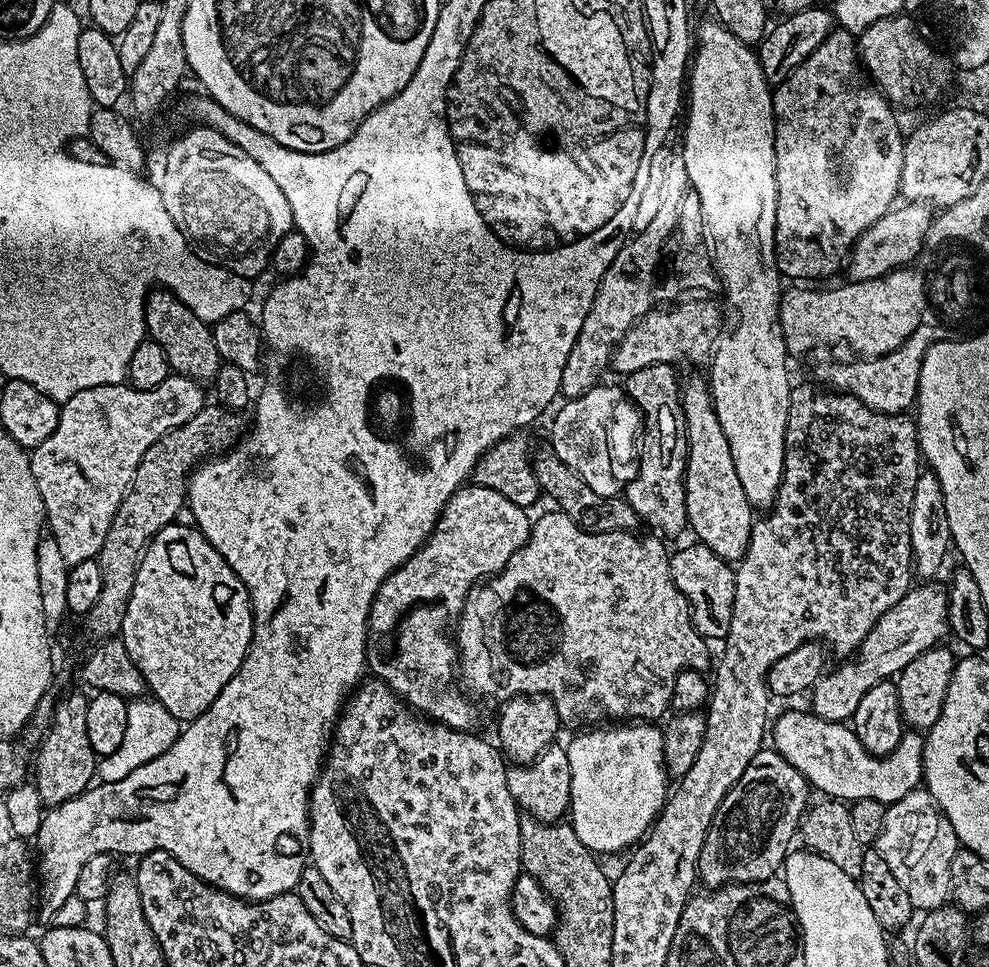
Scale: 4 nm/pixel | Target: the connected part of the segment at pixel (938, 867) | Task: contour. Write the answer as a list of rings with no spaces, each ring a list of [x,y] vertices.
[[[918,787],[906,794],[906,798],[898,798],[898,802],[885,807],[882,830],[874,850],[882,854],[882,862],[890,866],[890,874],[894,874],[902,890],[906,890],[913,909],[931,910],[949,903],[952,891],[950,866],[958,855],[958,841],[950,818],[946,818],[936,805],[936,799],[927,787]]]

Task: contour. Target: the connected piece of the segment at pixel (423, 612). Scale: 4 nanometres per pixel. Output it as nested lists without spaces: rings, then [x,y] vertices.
[[[475,486],[457,488],[441,510],[428,539],[402,567],[395,568],[384,579],[372,603],[368,615],[367,663],[371,675],[390,686],[409,708],[447,728],[472,730],[476,724],[476,708],[458,683],[458,648],[448,641],[448,623],[463,613],[470,589],[501,572],[506,562],[528,542],[533,526],[528,515],[525,509],[514,506],[510,498],[502,498],[498,490]]]

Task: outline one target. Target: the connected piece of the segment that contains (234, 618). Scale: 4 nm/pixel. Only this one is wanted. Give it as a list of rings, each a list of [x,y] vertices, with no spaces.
[[[191,523],[167,524],[144,549],[134,578],[134,594],[130,594],[130,606],[126,606],[126,618],[122,618],[119,639],[124,641],[130,658],[138,666],[147,691],[174,718],[181,722],[195,720],[218,698],[222,686],[234,678],[238,666],[252,641],[252,601],[248,599],[246,586],[234,574],[234,570],[210,546],[200,529]]]

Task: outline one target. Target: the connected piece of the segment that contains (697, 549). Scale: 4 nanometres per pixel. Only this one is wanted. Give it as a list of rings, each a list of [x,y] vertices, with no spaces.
[[[692,542],[689,548],[673,551],[668,565],[676,588],[686,598],[688,609],[692,611],[692,621],[698,634],[709,642],[725,640],[730,630],[730,614],[734,614],[736,573],[733,565],[718,558],[714,550],[699,542]]]

